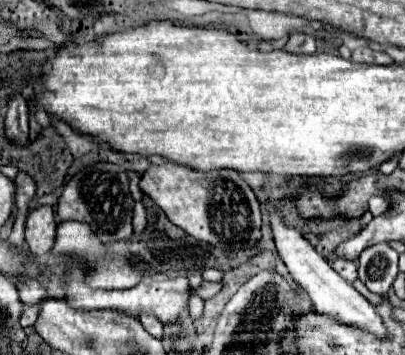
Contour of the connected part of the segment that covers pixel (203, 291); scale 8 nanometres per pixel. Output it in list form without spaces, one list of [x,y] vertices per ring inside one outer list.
[[[202,281],[202,283],[200,283],[200,287],[198,287],[196,291],[192,291],[192,289],[190,289],[190,293],[196,293],[196,295],[200,295],[200,297],[206,301],[206,299],[214,297],[214,295],[216,295],[220,289],[222,289],[222,283],[210,283],[210,281]]]

